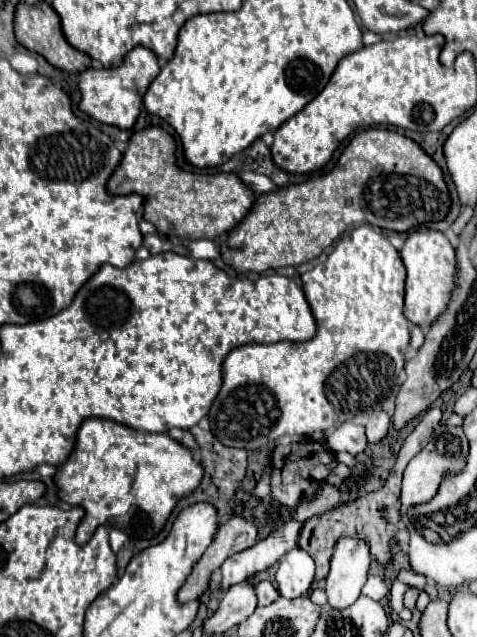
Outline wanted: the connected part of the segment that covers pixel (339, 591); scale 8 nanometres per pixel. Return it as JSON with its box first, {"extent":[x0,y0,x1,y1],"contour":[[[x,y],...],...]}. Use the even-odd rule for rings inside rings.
{"extent":[325,537,371,607],"contour":[[[339,537],[333,549],[331,567],[327,575],[325,593],[331,607],[349,607],[361,595],[361,587],[367,581],[371,551],[365,539]]]}

